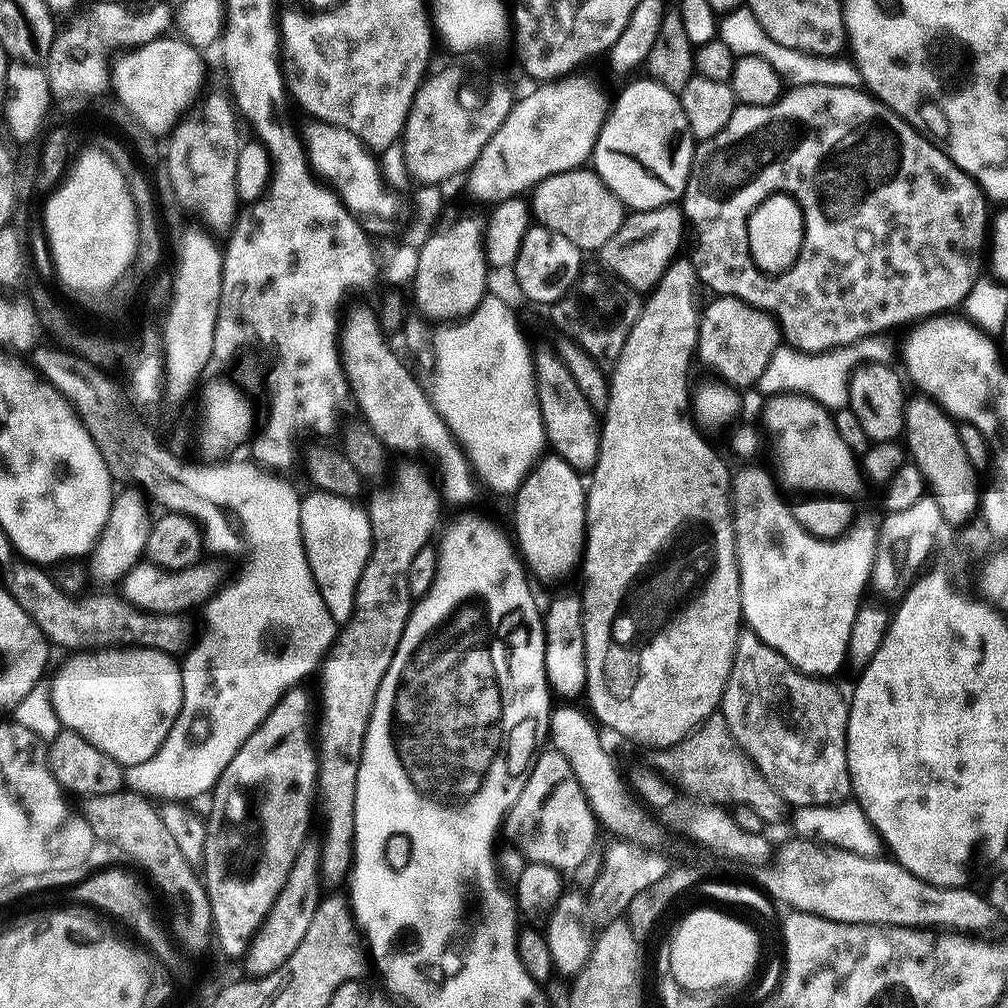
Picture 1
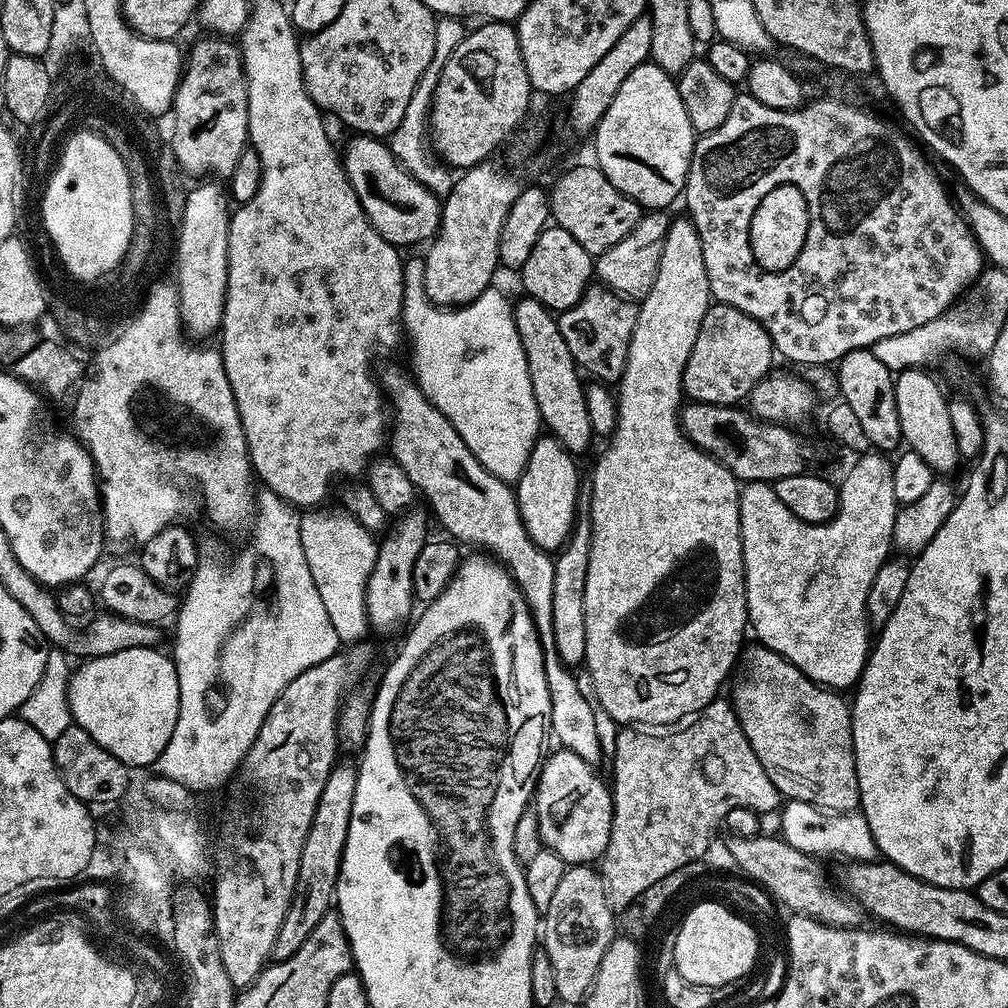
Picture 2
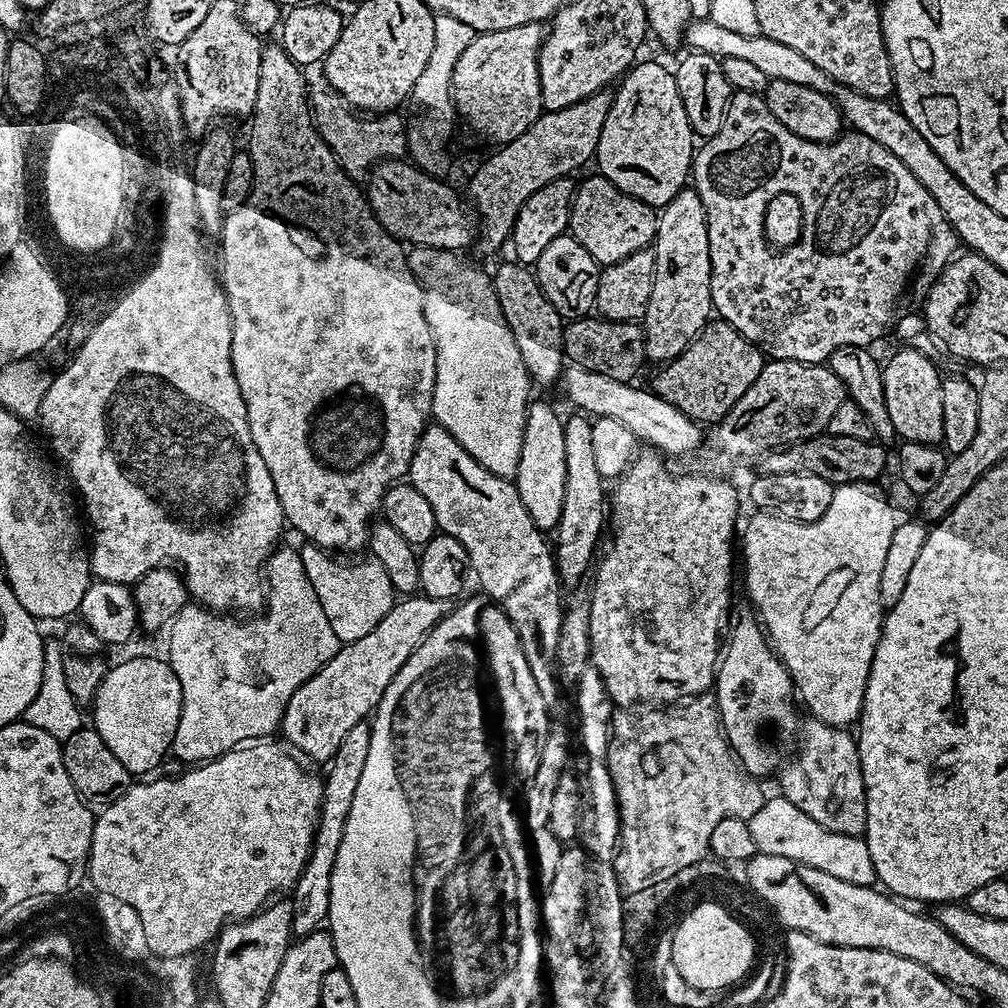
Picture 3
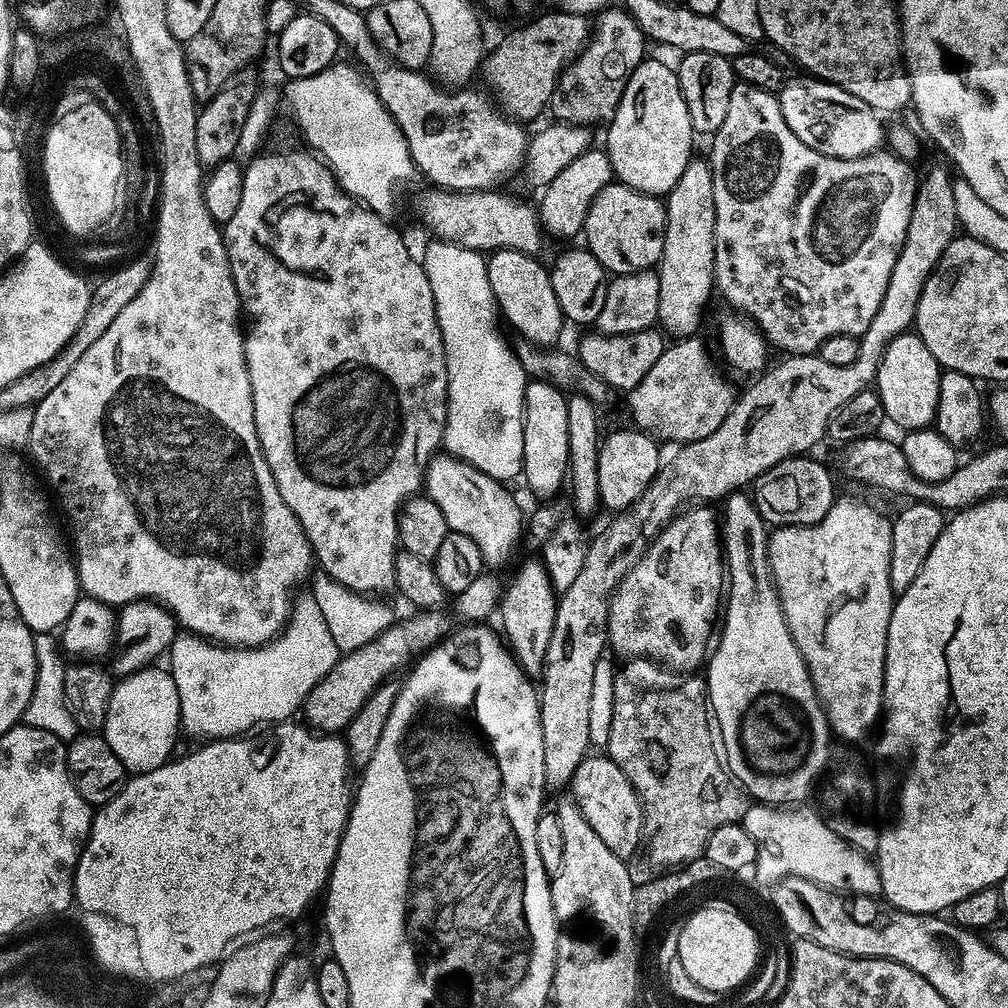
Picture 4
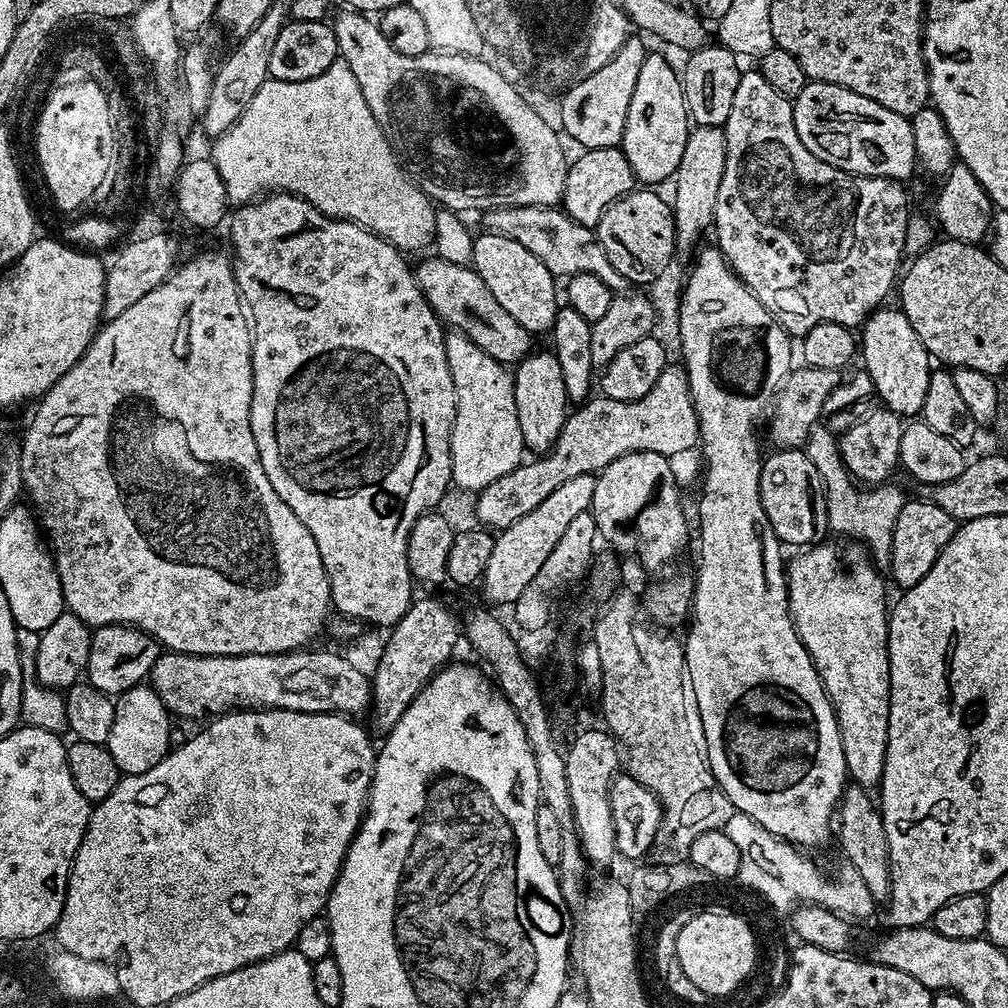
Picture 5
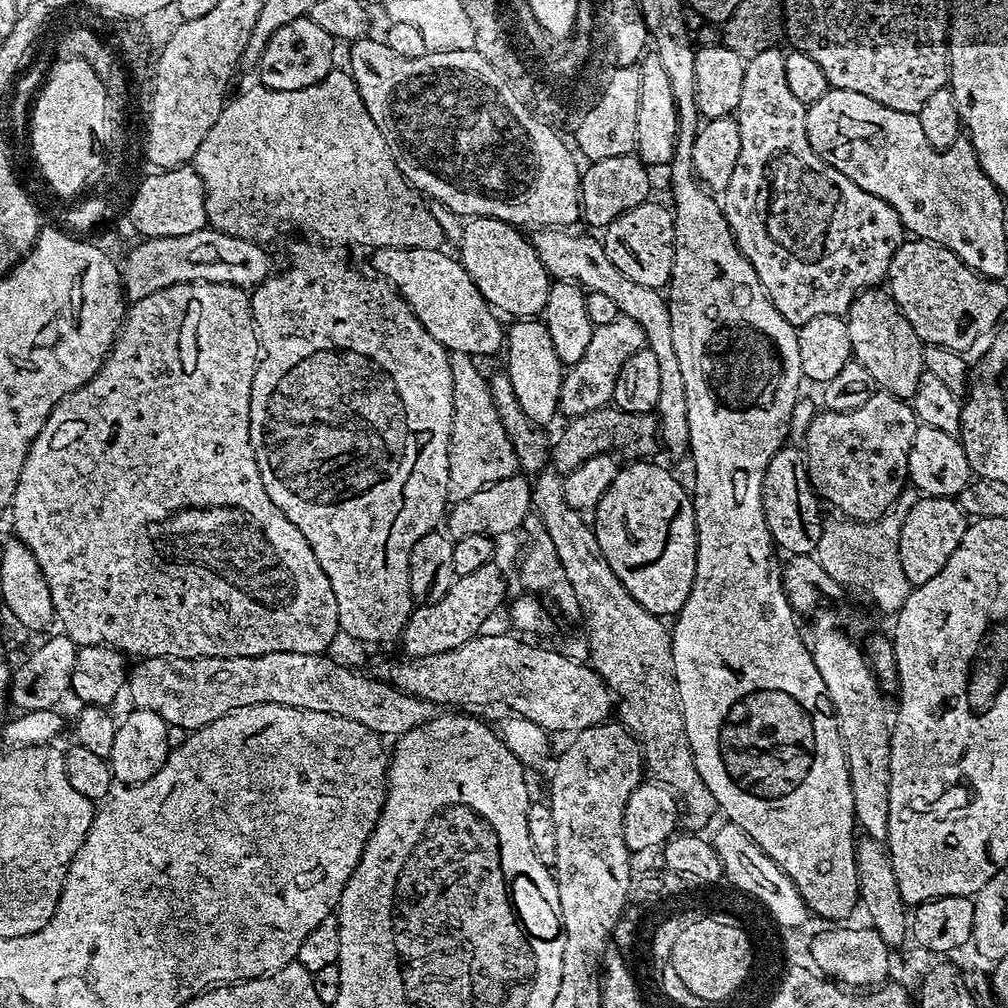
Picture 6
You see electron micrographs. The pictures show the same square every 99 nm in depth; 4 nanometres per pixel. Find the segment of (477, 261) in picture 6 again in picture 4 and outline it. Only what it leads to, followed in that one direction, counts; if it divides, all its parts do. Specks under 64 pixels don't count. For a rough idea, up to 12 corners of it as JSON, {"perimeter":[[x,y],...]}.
{"perimeter":[[499,248],[487,257],[499,315],[534,344],[566,321],[549,269]]}

